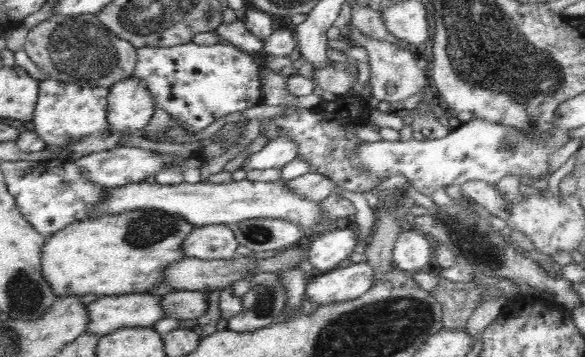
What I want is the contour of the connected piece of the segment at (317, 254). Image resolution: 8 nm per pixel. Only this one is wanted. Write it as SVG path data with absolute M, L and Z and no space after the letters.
M340 224L337 231L319 234L309 240L308 260L314 273L329 272L348 259L358 245L358 236L354 227Z

